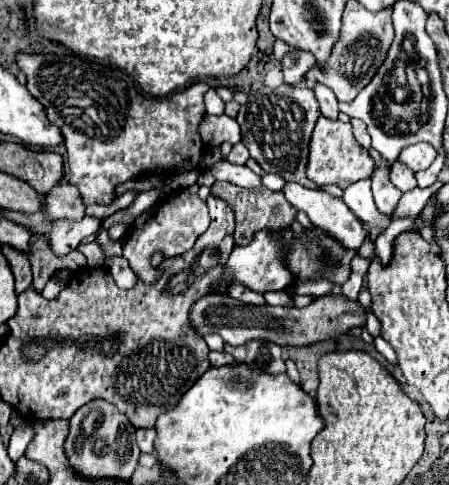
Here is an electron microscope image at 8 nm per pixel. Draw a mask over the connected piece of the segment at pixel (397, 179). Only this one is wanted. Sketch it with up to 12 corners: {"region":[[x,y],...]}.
{"region":[[396,160],[390,182],[408,192],[416,186],[414,172]]}

